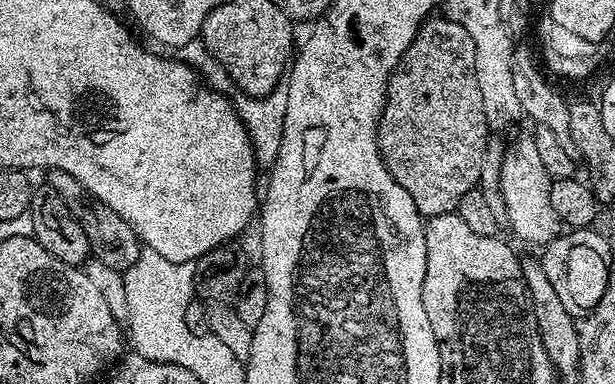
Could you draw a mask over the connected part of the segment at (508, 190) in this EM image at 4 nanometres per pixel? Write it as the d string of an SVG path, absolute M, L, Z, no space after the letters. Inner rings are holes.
M532 133L521 135L510 147L504 148L501 157L501 200L505 206L504 222L509 222L514 233L525 243L541 243L547 245L551 240L562 234L563 224L561 218L551 209L551 189L549 174L547 169L543 169L543 160L539 158L539 153L535 146L535 137Z

